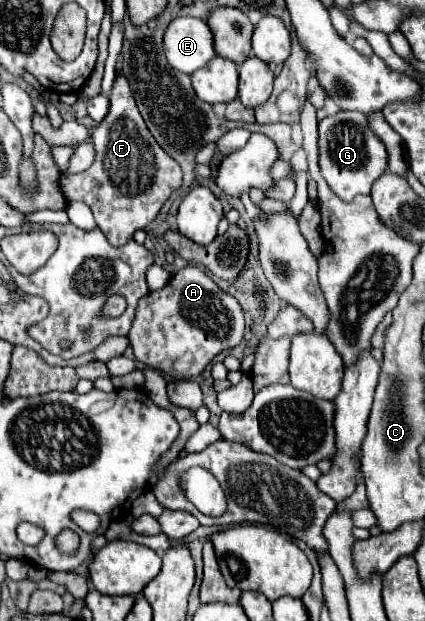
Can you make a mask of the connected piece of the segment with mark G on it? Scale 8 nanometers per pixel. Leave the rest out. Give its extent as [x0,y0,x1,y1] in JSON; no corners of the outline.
[319,111,387,203]

